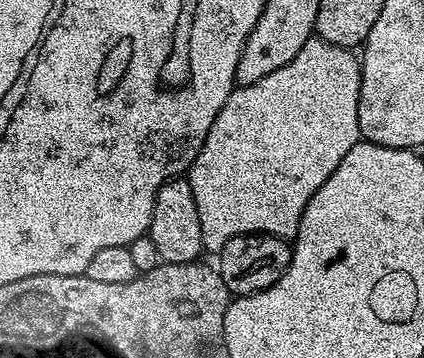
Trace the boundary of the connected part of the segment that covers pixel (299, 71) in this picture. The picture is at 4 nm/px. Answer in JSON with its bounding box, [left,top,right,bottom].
[189,37,361,253]

